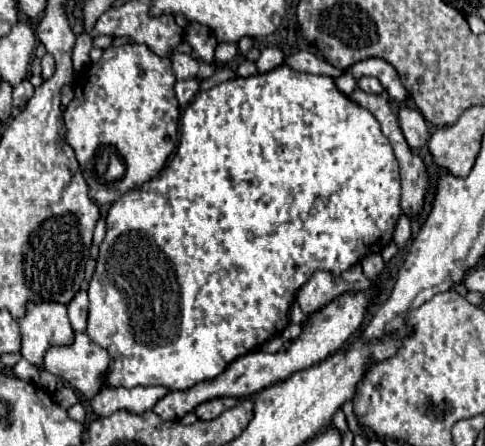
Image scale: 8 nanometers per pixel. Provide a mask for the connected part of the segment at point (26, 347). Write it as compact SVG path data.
M29 301L25 315L19 319L19 329L23 335L23 357L39 367L43 363L43 351L51 343L71 343L73 335L67 307L53 301Z

